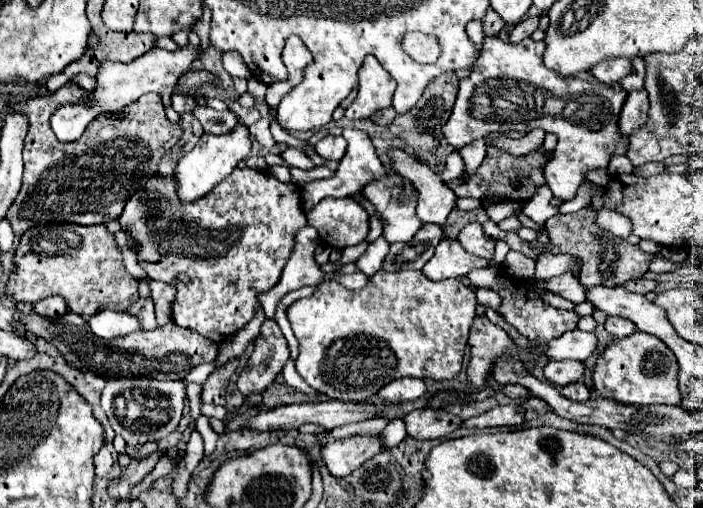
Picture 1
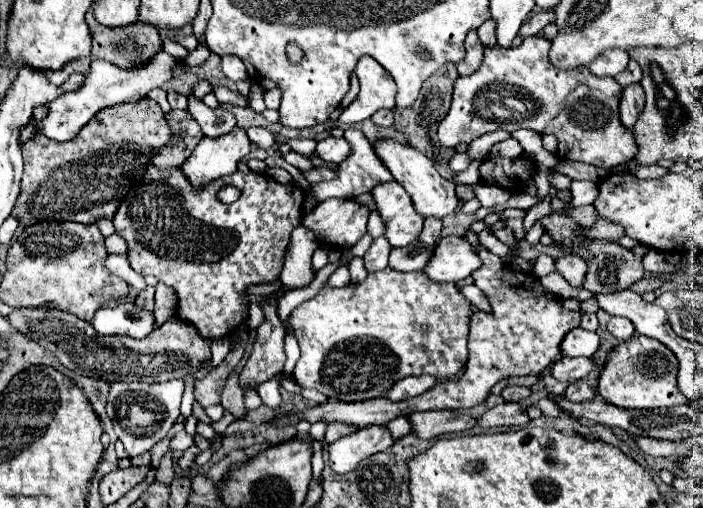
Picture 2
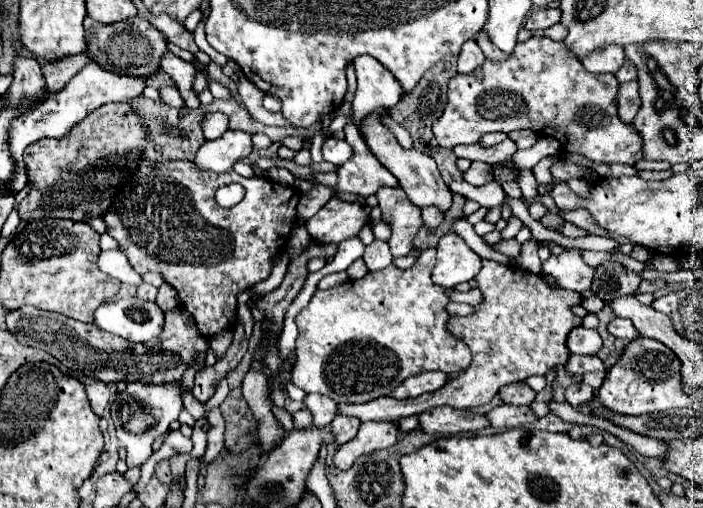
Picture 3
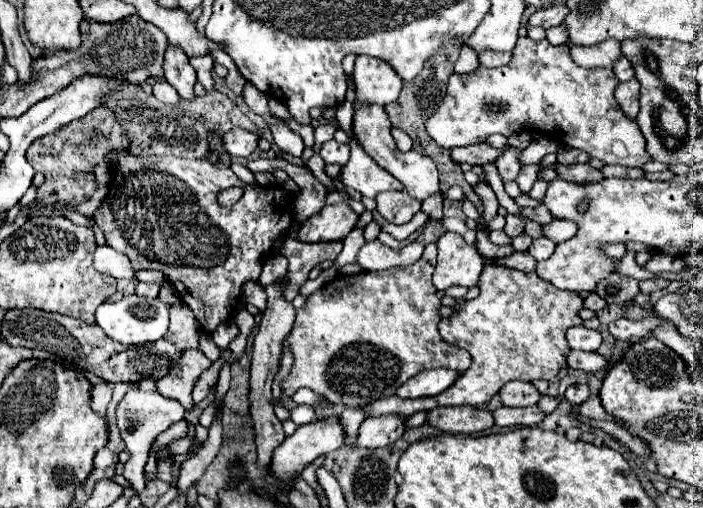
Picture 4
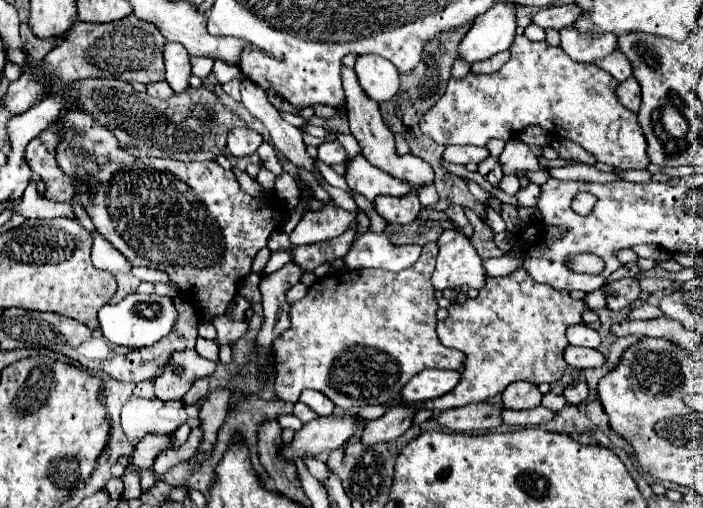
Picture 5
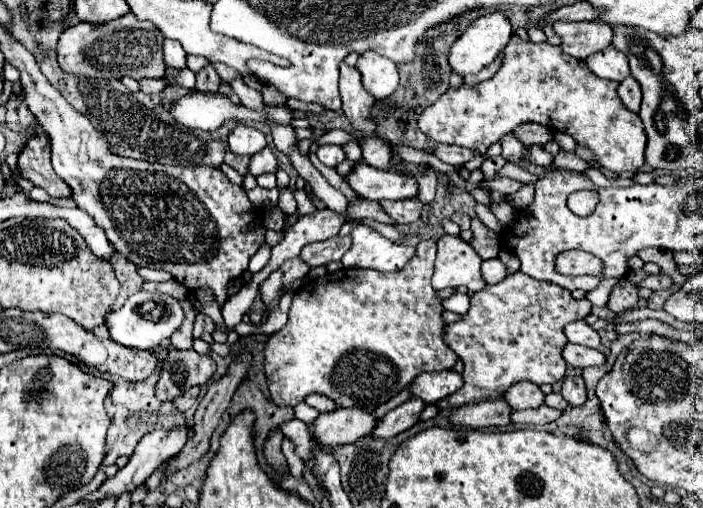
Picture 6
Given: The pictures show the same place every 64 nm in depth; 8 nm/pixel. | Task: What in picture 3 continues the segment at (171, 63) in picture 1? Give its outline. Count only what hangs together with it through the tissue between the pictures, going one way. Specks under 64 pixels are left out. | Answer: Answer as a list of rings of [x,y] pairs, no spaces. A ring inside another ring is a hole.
[[[92,62],[92,64],[86,64],[58,94],[48,96],[48,100],[44,100],[44,104],[36,104],[36,108],[32,108],[32,112],[12,120],[12,124],[8,126],[8,138],[10,138],[10,152],[12,152],[12,158],[16,164],[16,176],[12,176],[12,180],[8,180],[8,192],[12,192],[16,196],[20,190],[24,190],[28,186],[28,174],[26,174],[24,158],[22,158],[26,146],[44,138],[44,134],[46,134],[46,138],[62,138],[64,134],[68,134],[68,130],[74,124],[82,122],[92,110],[96,110],[108,102],[126,102],[134,96],[142,94],[142,90],[144,90],[142,78],[114,74]]]

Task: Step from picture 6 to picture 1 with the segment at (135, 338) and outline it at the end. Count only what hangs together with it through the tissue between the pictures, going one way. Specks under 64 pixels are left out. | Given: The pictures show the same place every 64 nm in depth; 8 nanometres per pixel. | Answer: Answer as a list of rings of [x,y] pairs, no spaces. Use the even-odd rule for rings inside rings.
[[[100,310],[88,320],[92,332],[100,338],[116,338],[126,336],[130,332],[142,330],[142,322],[138,316],[128,314],[126,310]]]

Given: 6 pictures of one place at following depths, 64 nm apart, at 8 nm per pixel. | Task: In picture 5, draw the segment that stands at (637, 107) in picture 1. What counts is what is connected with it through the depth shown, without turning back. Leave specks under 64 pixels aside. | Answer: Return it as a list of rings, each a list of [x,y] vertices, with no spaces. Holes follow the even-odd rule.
[[[632,76],[624,82],[620,82],[620,86],[616,88],[616,96],[624,108],[638,112],[638,108],[640,108],[640,84]]]

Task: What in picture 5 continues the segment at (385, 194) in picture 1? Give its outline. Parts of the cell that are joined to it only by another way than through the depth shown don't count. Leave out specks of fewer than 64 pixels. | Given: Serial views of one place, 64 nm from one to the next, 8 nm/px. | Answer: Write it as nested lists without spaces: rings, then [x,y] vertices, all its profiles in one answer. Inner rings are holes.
[[[414,192],[402,196],[402,198],[390,198],[390,196],[378,196],[374,200],[376,212],[386,220],[386,222],[398,222],[398,224],[408,224],[418,218],[420,212],[420,202]]]

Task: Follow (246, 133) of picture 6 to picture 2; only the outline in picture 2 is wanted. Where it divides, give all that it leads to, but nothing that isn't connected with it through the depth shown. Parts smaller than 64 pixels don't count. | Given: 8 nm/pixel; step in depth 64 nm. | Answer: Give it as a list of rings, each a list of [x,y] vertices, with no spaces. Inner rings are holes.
[[[234,128],[218,138],[202,138],[192,156],[182,164],[184,174],[194,186],[236,172],[242,158],[250,154],[250,140],[244,130]]]

